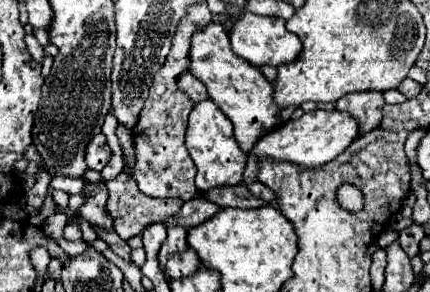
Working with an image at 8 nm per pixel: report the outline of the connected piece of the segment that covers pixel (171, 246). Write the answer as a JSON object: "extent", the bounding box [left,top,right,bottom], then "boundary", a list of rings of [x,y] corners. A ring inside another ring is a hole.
{"extent":[158,225,188,267],"boundary":[[[166,225],[166,229],[168,229],[168,237],[166,237],[166,241],[162,243],[160,253],[158,253],[160,267],[164,267],[166,257],[168,257],[170,253],[178,253],[178,251],[182,251],[182,249],[188,247],[188,243],[186,243],[186,233],[188,233],[188,229],[186,229],[186,227]]]}

